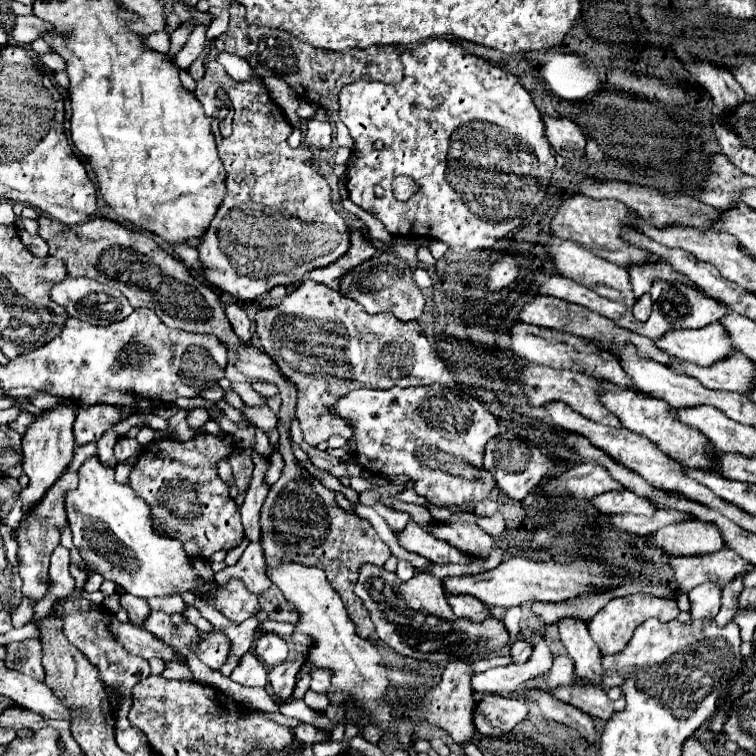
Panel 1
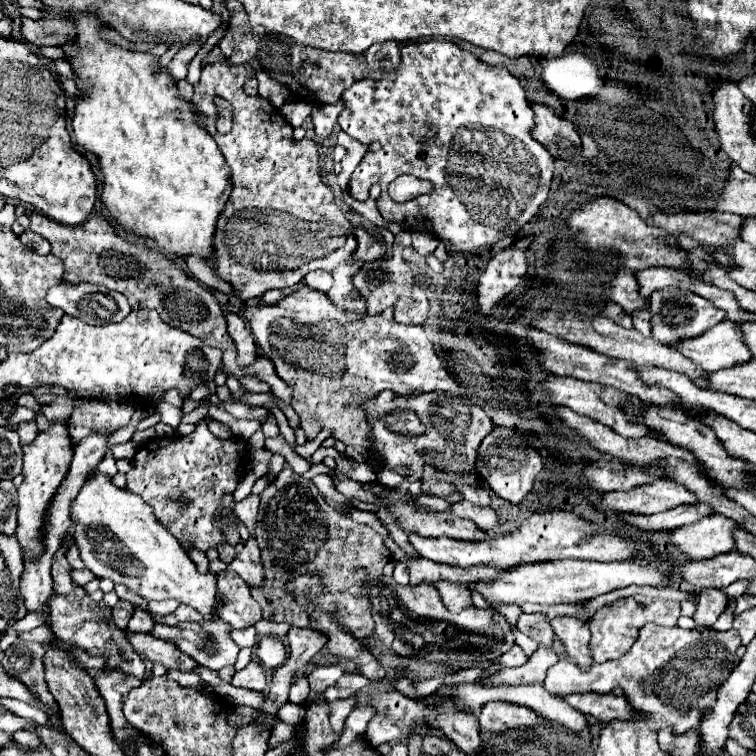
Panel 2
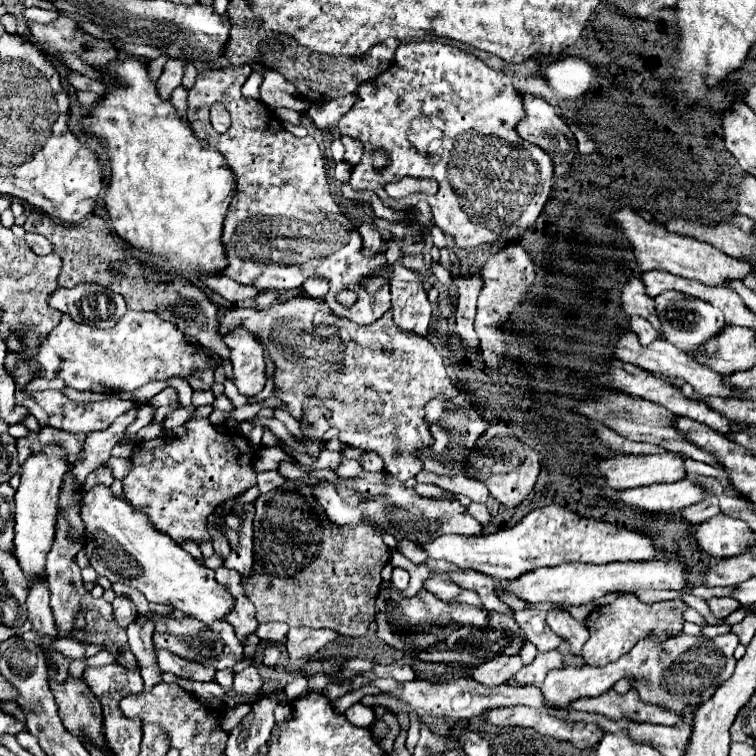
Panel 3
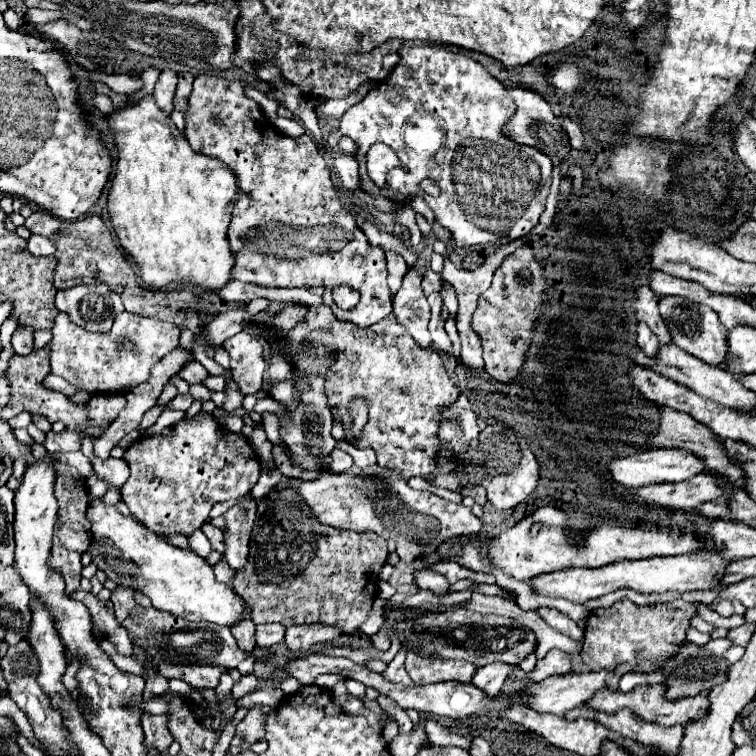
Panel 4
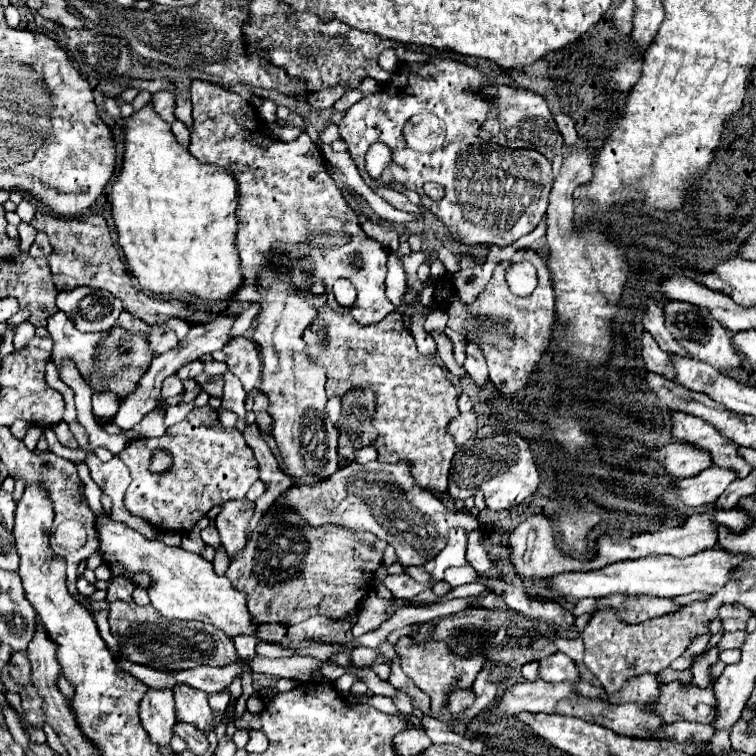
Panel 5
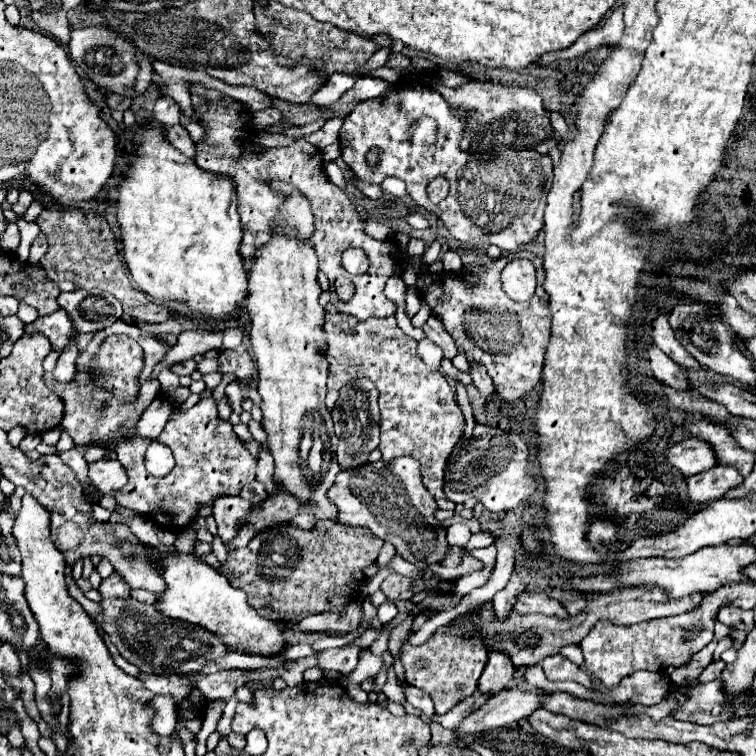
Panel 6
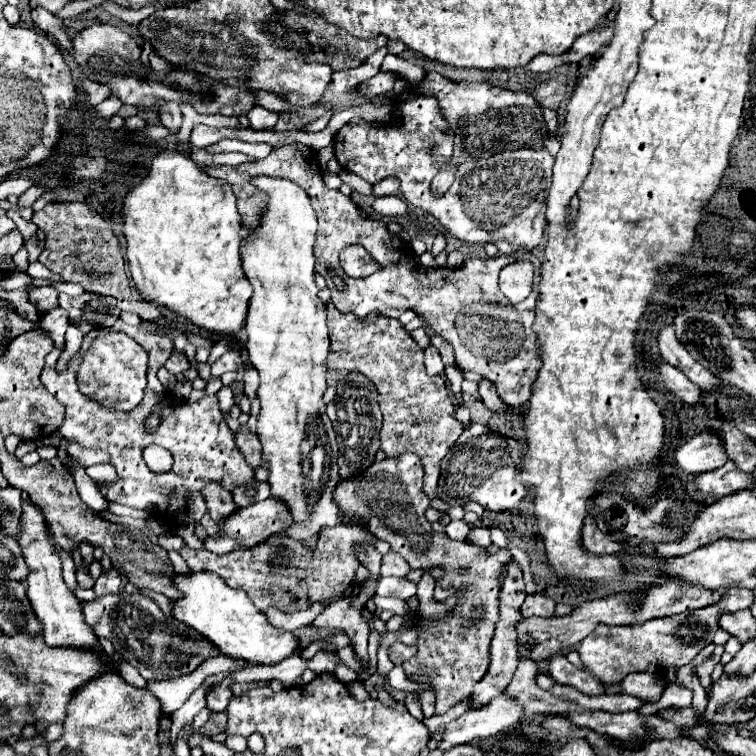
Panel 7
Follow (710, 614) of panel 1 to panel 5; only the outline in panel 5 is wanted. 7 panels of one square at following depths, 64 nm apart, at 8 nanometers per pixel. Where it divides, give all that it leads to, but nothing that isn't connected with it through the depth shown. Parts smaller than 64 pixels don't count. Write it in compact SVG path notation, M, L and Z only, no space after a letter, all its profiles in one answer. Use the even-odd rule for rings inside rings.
M722 604L720 606L720 614L718 614L722 620L726 618L740 618L740 620L748 620L752 616L750 610L746 608L740 608L740 604Z

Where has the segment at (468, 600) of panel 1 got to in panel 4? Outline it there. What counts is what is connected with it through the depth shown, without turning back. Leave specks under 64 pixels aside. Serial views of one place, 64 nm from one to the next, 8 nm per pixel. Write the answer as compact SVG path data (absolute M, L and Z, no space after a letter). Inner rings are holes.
M420 570L418 576L416 576L416 582L418 582L420 588L430 590L436 596L444 596L444 594L450 592L450 582L434 570Z

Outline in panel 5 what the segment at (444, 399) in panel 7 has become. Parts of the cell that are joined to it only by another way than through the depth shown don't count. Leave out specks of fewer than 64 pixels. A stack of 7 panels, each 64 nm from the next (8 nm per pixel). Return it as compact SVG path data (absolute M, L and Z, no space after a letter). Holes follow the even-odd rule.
M322 306L318 310L316 324L312 324L308 332L304 332L304 342L308 344L312 360L326 366L328 398L342 398L352 388L372 388L376 392L376 412L372 418L372 426L378 430L378 438L372 442L372 446L378 450L378 460L390 464L408 460L412 468L412 478L416 482L426 488L446 490L450 462L456 452L454 440L446 432L446 426L454 416L458 416L458 388L448 380L436 356L420 356L412 334L402 324L402 316L398 312L392 312L378 324L360 326L348 314L338 316L328 306Z

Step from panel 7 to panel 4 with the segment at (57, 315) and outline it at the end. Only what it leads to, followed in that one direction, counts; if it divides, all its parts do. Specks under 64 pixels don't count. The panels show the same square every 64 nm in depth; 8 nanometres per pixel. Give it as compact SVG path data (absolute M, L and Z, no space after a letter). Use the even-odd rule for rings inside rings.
M60 312L54 320L52 340L48 342L50 372L62 376L74 386L90 390L92 394L132 390L144 380L148 380L148 374L156 366L156 360L162 360L168 352L172 352L172 348L178 348L178 338L180 330L172 322L162 322L132 312L122 312L120 316L116 316L112 330L104 334L88 332L76 326L68 320L68 316L64 316L64 312ZM124 342L130 342L132 348L126 348Z

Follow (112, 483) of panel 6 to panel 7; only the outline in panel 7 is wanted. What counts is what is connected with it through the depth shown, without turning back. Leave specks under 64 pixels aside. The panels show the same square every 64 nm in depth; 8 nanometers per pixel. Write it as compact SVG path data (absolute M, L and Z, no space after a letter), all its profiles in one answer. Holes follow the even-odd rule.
M108 462L86 468L86 474L98 484L112 484L112 480L116 480L116 468L112 468L112 464Z

